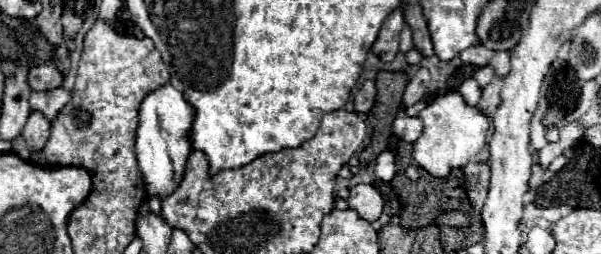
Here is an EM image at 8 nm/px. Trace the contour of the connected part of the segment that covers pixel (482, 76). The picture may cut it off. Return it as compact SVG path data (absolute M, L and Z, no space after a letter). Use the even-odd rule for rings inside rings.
M489 66L479 68L479 70L475 72L475 80L477 80L479 88L481 88L481 90L485 90L485 86L487 86L487 84L493 80L493 70L491 70Z

